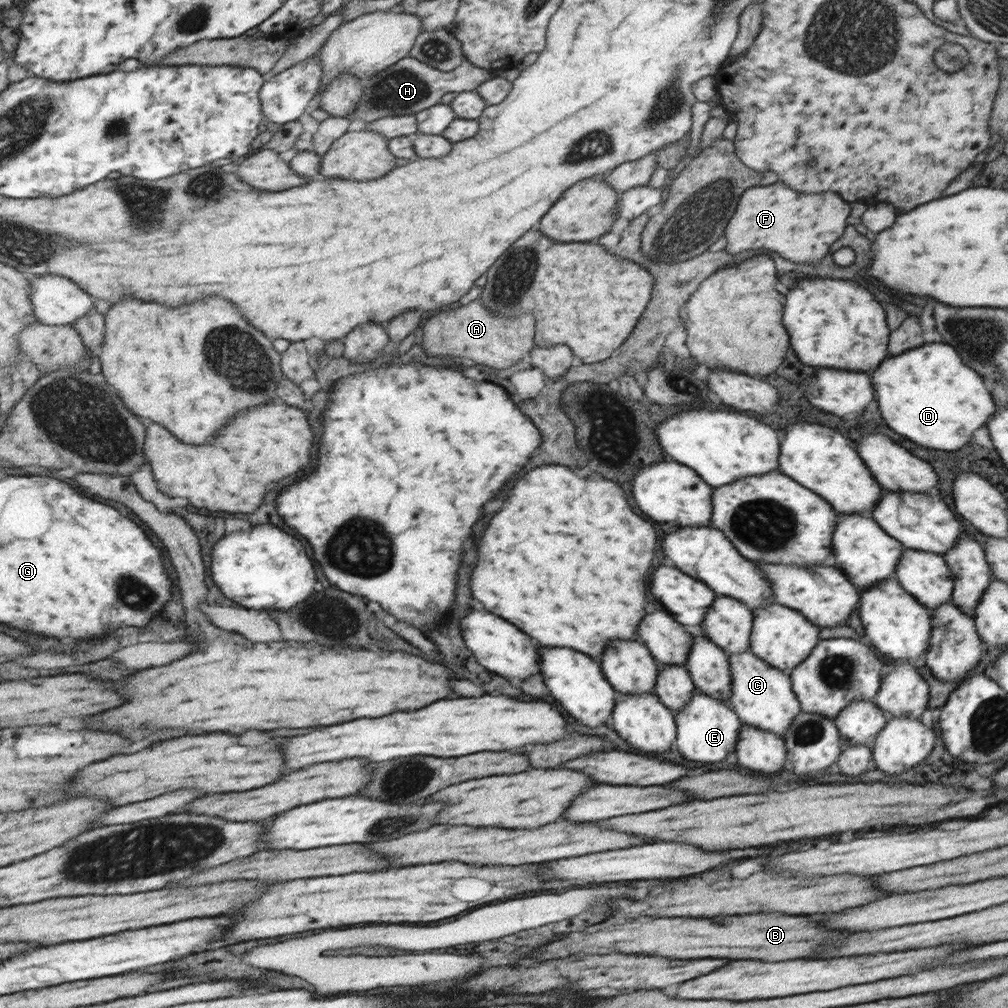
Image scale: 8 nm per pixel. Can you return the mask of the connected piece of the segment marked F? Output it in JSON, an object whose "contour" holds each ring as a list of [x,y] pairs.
{"contour":[[[778,184],[756,186],[743,192],[738,200],[723,235],[728,254],[740,252],[776,252],[782,258],[796,264],[820,264],[830,246],[842,236],[846,218],[850,214],[850,203],[846,204],[839,193],[828,191],[818,194],[800,194],[790,185]]]}

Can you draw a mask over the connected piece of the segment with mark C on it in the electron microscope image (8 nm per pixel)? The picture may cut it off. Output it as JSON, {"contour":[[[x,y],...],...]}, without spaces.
{"contour":[[[750,649],[740,654],[729,654],[729,663],[732,664],[733,694],[728,704],[738,713],[742,724],[761,728],[778,736],[785,734],[802,711],[789,674],[774,668]]]}

